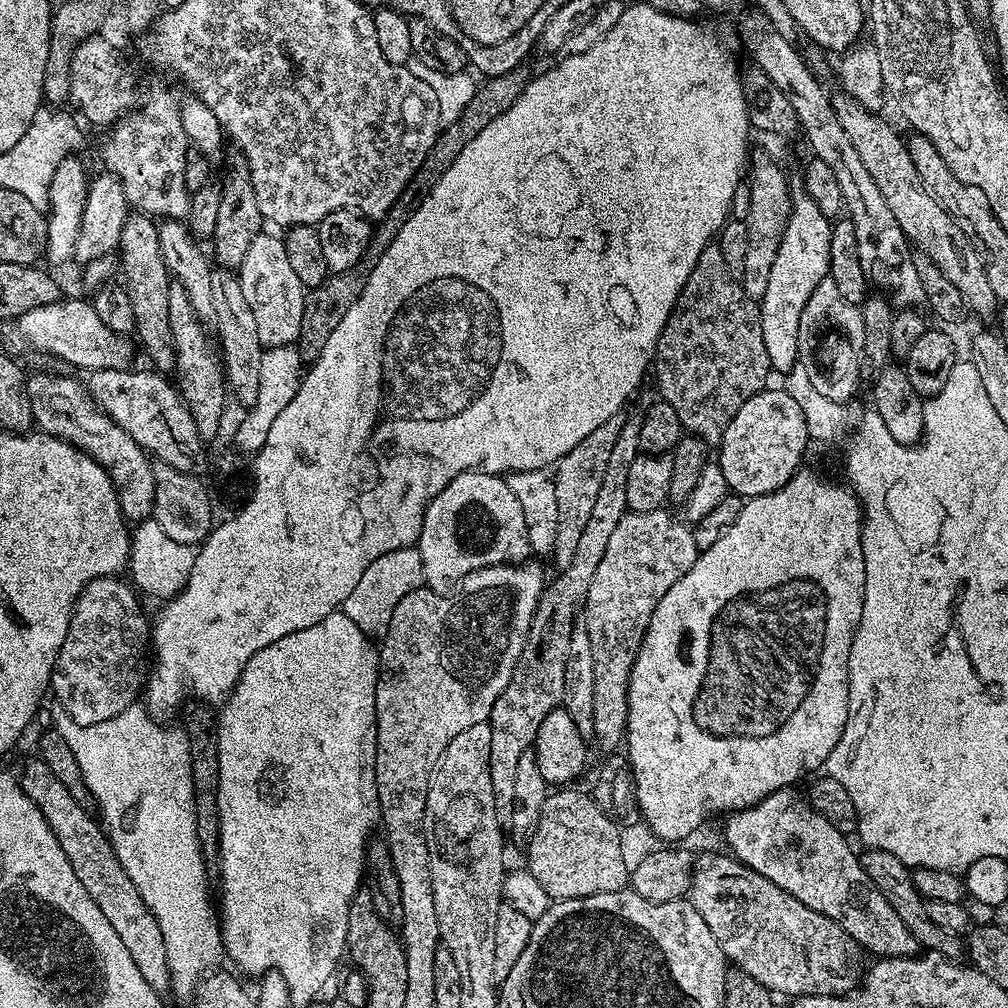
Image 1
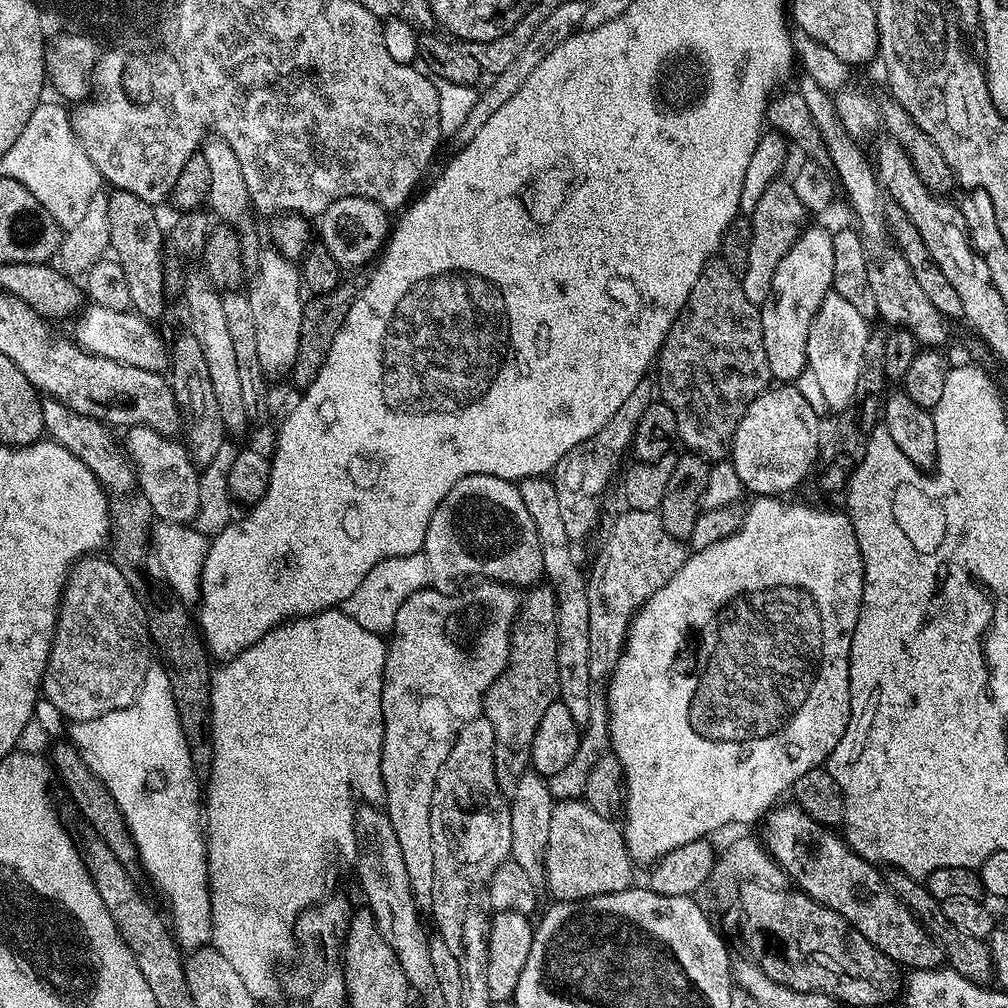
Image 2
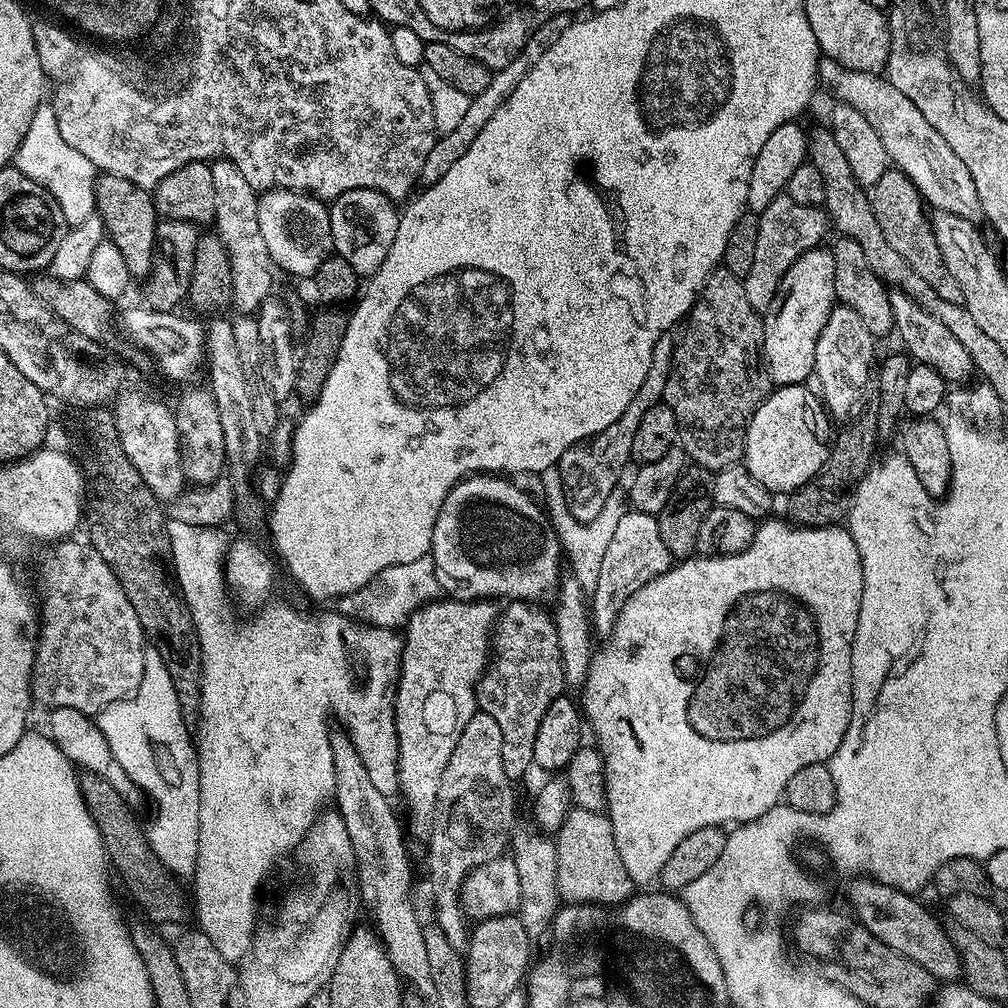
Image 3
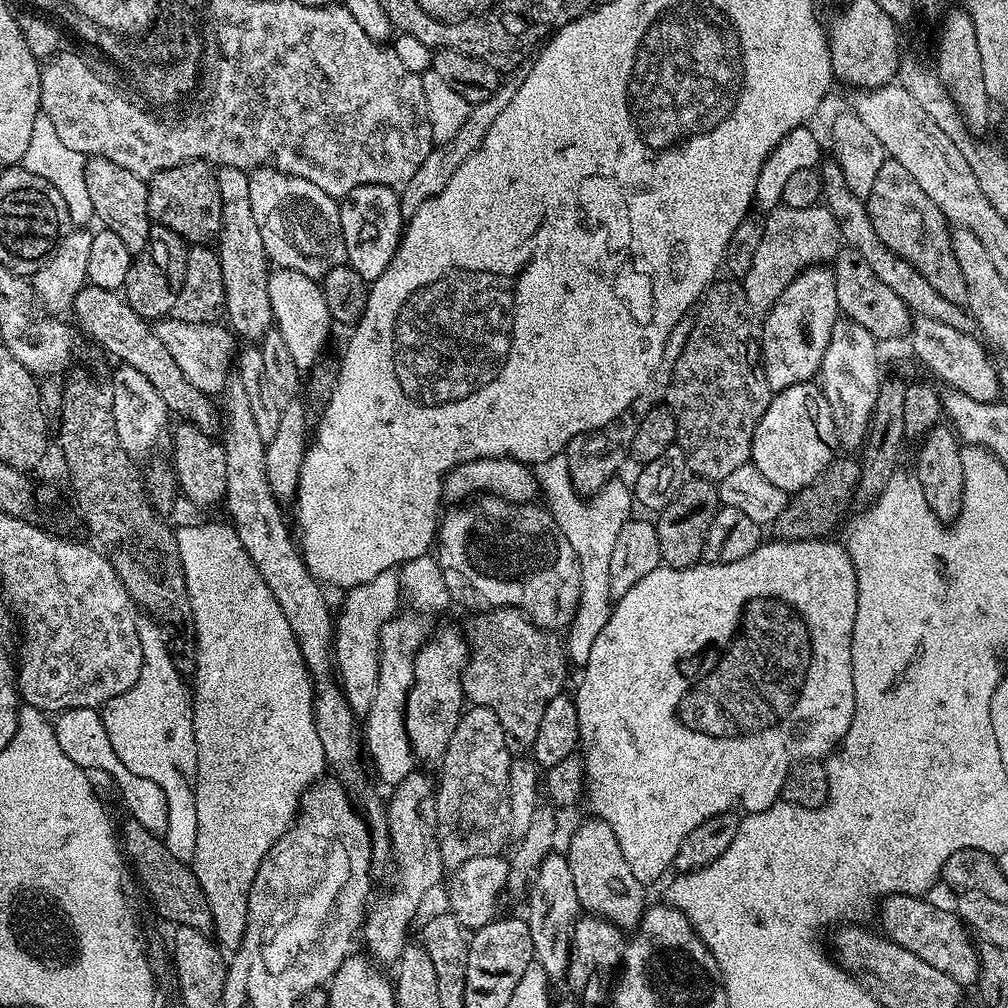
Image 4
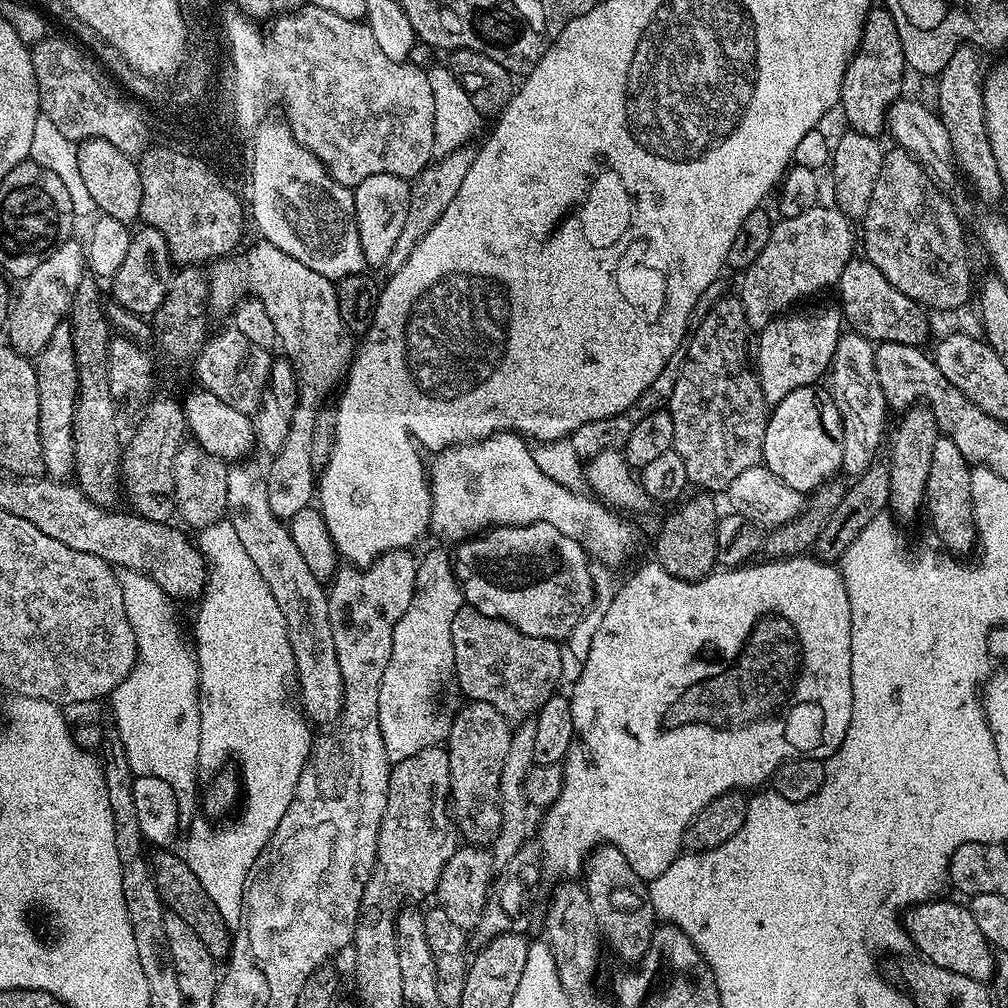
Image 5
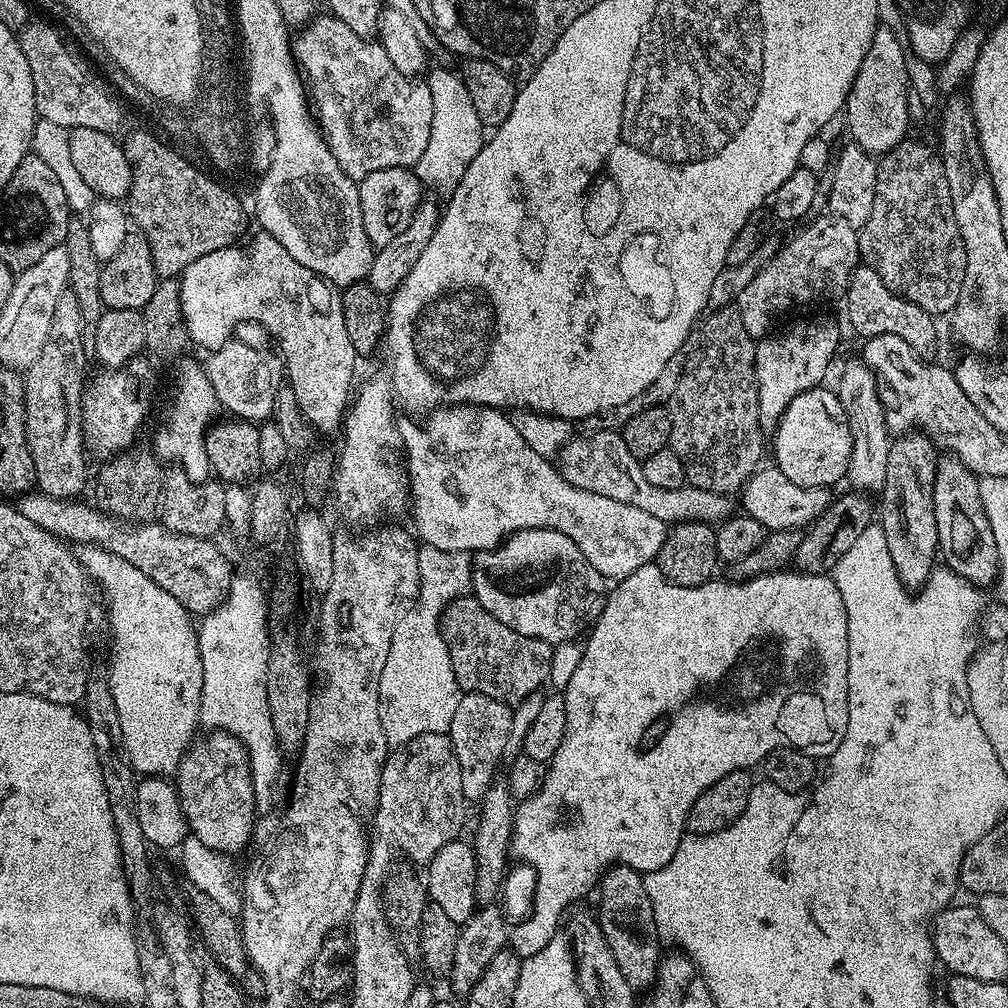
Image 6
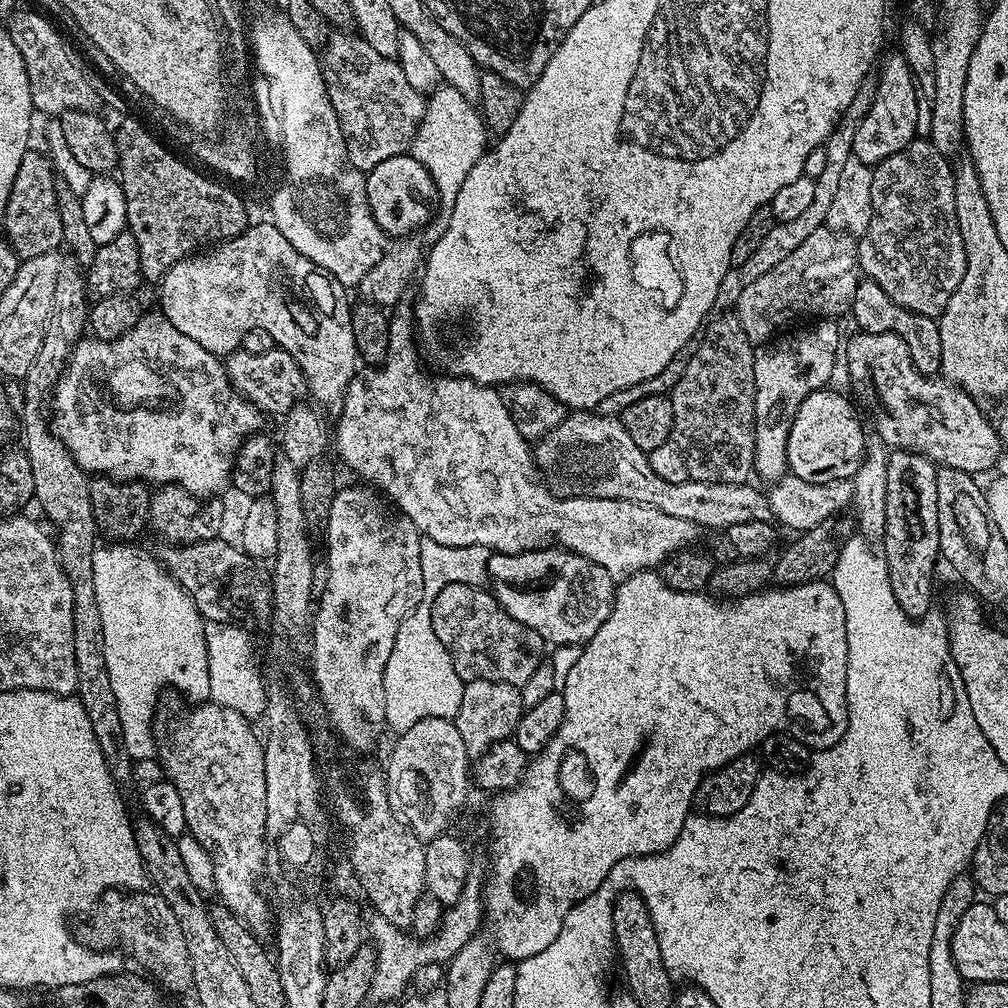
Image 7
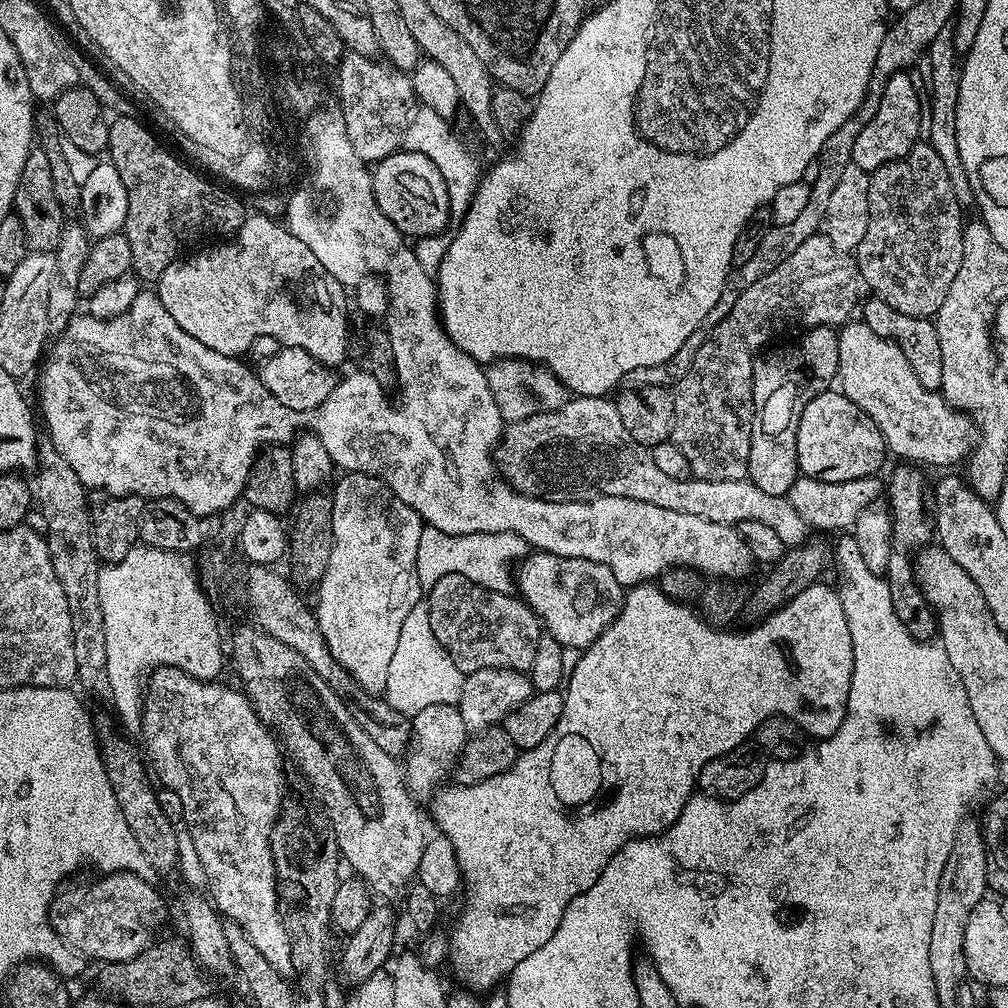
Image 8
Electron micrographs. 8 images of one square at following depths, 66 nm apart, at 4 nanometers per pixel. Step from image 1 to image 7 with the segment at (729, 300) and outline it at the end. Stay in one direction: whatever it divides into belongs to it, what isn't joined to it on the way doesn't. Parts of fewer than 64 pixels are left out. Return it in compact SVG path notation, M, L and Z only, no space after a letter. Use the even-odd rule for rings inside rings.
M735 311L713 315L703 325L703 336L705 344L693 351L686 374L682 374L670 393L674 410L671 443L682 450L690 480L742 484L754 472L756 348L746 338L746 330L742 330Z

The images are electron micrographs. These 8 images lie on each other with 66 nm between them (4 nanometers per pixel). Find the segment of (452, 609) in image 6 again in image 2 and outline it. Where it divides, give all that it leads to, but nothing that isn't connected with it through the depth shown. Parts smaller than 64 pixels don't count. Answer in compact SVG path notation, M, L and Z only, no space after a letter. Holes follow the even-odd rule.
M533 586L521 599L520 612L512 623L510 658L504 672L484 694L483 719L494 726L494 778L501 792L510 794L518 778L532 763L534 734L542 714L558 699L558 610L551 587Z

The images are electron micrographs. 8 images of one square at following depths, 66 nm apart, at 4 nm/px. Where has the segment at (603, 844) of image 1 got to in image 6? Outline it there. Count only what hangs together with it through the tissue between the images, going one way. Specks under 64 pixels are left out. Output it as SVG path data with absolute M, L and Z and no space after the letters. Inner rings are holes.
M627 864L615 865L600 877L599 892L600 929L614 954L614 962L618 962L618 970L622 970L622 978L626 978L633 990L651 989L662 955L662 937L656 929L654 906L650 906L650 894L646 894L643 875Z

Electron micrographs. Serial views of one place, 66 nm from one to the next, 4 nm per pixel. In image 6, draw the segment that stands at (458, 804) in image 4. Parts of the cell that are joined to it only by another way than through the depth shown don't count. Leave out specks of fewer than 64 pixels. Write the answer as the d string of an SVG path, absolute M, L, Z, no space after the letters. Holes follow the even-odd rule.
M481 692L461 695L454 722L446 733L458 758L458 770L462 770L462 790L465 801L480 802L497 779L496 767L505 759L507 738L510 737L513 709L498 698L490 698Z

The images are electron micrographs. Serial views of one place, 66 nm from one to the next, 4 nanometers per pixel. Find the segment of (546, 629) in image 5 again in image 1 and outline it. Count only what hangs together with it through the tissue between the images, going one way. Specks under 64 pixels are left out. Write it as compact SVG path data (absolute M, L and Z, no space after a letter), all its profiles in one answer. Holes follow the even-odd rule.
M485 472L458 474L458 478L451 480L446 490L442 490L428 503L422 518L418 547L422 558L424 584L441 594L449 591L448 580L456 580L467 572L479 573L499 564L519 564L530 556L526 518L522 518L522 506L518 506L518 498L514 498L503 475L491 476Z

